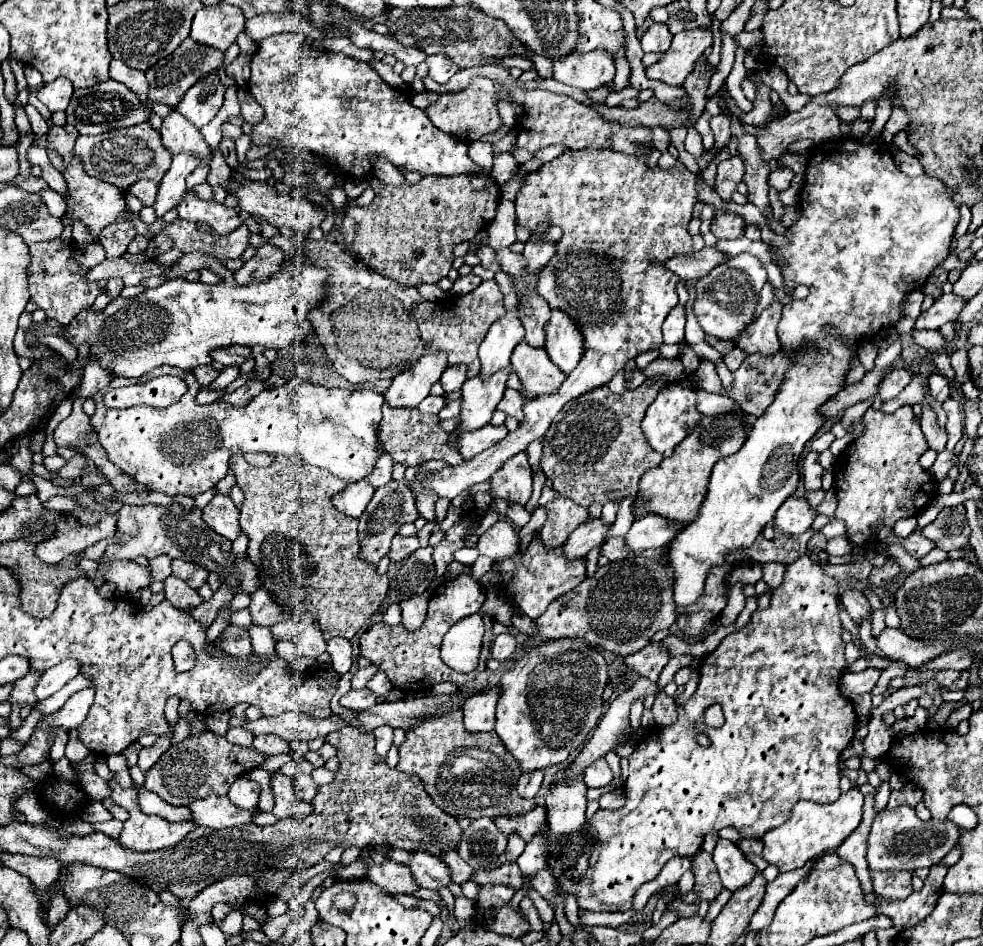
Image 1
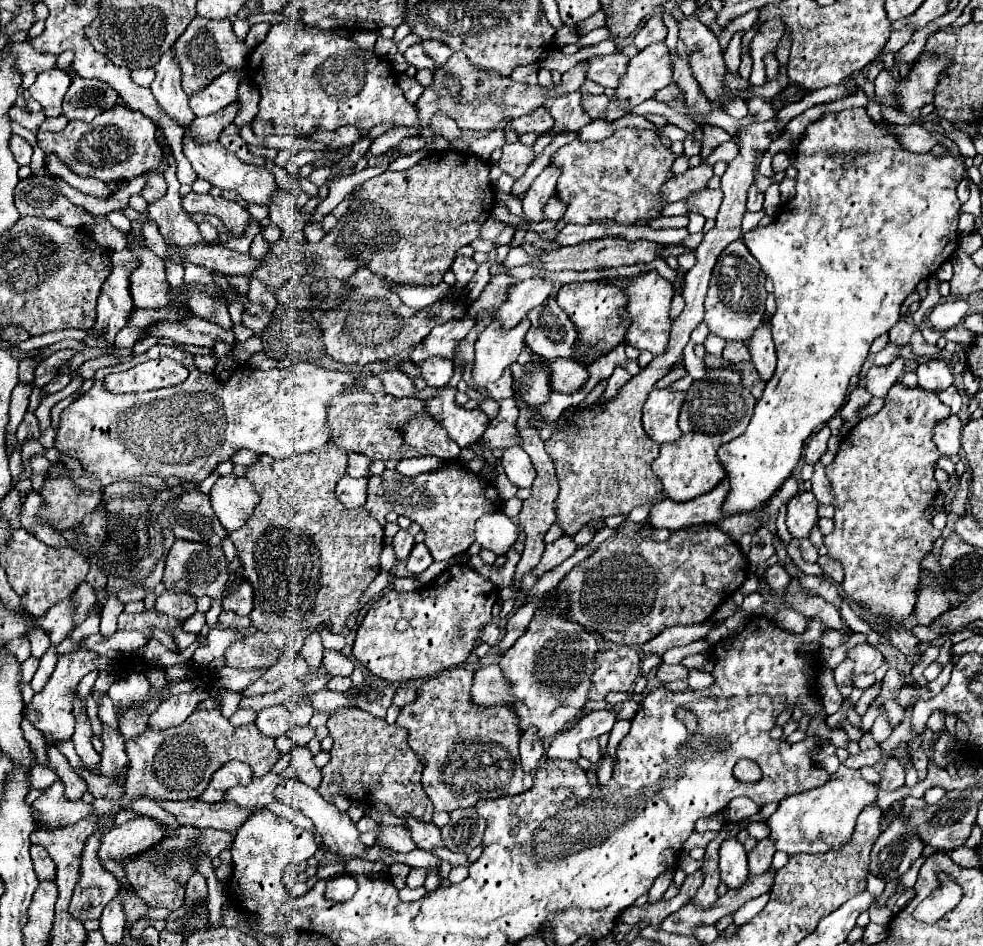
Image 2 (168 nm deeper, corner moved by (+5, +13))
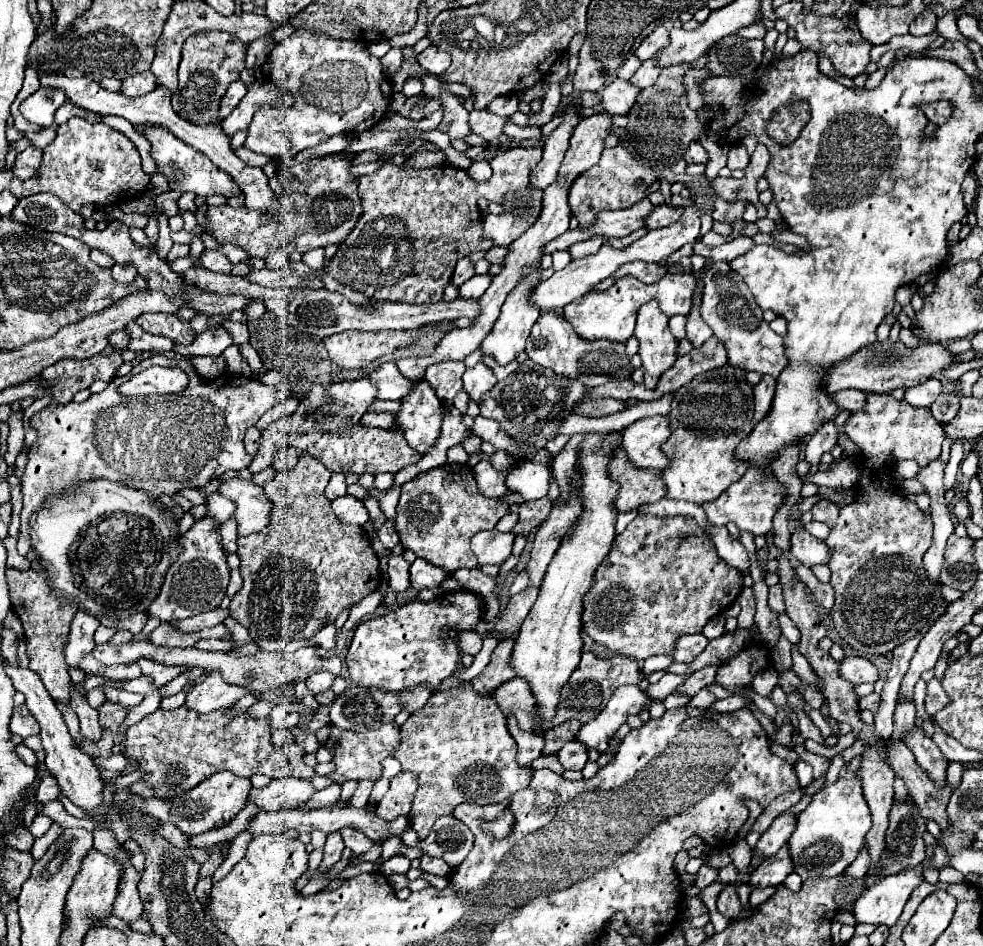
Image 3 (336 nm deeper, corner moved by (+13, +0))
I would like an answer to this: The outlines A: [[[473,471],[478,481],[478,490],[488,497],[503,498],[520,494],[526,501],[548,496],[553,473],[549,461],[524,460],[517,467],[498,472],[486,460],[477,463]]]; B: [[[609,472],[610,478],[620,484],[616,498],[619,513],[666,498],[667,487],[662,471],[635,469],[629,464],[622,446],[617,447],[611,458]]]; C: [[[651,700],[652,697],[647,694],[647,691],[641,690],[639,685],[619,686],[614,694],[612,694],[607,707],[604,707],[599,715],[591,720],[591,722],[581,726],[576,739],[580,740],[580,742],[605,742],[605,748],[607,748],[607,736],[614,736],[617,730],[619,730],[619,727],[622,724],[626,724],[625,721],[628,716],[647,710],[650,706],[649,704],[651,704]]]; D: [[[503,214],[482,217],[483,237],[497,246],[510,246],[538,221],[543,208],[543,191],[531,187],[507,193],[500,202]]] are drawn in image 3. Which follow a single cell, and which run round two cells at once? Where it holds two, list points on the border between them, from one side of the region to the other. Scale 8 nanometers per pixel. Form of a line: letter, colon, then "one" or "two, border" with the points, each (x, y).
A: two, border (510, 469), (505, 482), (516, 493)
B: one
C: one
D: one

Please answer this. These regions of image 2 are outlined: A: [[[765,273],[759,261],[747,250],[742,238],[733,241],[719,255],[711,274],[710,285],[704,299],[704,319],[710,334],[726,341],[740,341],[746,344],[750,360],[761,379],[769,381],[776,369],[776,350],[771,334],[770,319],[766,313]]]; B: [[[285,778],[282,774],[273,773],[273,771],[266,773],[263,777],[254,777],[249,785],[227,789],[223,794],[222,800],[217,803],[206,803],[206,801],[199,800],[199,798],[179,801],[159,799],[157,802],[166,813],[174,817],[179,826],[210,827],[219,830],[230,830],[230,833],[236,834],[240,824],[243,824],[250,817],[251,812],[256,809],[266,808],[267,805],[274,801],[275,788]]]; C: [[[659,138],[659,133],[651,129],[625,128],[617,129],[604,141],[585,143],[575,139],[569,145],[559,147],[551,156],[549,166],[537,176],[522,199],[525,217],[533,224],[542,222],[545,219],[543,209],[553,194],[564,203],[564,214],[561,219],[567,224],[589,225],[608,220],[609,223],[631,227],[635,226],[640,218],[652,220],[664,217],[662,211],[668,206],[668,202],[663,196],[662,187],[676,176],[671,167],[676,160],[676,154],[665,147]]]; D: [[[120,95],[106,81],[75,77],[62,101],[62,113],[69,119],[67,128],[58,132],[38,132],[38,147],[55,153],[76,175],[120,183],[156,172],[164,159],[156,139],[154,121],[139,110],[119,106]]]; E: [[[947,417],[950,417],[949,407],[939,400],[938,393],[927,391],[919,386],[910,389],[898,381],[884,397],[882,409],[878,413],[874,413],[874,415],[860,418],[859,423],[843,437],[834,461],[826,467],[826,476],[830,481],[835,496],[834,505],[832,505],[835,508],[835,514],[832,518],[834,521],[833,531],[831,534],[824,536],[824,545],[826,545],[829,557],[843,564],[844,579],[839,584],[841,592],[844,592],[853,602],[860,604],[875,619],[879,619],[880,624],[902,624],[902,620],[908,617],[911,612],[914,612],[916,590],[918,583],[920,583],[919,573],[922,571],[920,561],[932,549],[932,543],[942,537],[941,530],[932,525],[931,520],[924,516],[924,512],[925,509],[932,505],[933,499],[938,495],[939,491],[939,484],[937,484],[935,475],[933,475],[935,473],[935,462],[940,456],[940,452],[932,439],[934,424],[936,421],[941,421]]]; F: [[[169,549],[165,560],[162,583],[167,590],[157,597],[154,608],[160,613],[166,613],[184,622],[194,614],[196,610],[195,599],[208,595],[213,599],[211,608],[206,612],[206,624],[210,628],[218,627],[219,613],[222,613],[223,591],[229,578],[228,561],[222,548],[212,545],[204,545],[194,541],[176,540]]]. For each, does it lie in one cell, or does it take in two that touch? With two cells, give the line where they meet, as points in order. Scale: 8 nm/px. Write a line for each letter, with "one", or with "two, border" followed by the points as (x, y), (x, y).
A: two, border (766, 313), (751, 331), (745, 342)
B: two, border (222, 800), (231, 801), (240, 807), (252, 811)
C: two, border (549, 166), (553, 164), (559, 170), (555, 184), (556, 193)
D: two, border (118, 106), (102, 110), (90, 121), (82, 119), (70, 120)
E: one
F: two, border (167, 589), (178, 588), (188, 592), (195, 598)

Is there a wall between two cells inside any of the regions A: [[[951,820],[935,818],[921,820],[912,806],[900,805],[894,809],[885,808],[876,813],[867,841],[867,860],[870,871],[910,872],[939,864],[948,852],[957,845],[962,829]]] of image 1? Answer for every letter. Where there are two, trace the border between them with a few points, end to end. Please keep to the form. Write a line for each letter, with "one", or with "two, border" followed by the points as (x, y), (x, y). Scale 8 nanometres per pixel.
A: one

